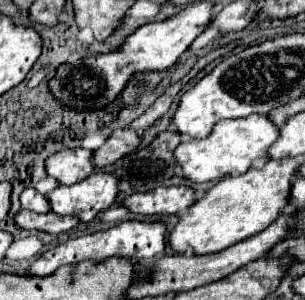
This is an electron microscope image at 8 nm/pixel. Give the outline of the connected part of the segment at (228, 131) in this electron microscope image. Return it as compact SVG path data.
M266 116L226 120L226 122L218 122L212 128L212 132L202 140L182 140L178 144L178 148L174 150L174 156L176 156L178 164L182 166L182 176L184 178L188 178L190 182L210 182L210 180L218 180L218 178L224 178L224 176L238 176L238 174L246 172L252 166L254 160L266 158L266 150L276 138L278 138L278 128Z

